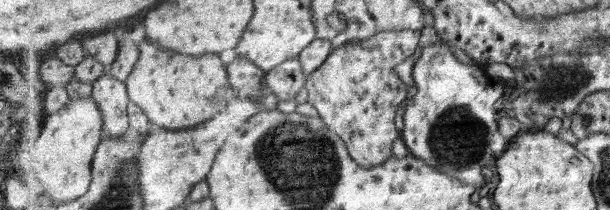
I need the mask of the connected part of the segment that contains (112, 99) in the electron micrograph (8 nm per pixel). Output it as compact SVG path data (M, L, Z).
M111 65L106 66L105 73L93 82L92 96L103 114L104 136L117 139L126 132L132 132L128 124L128 102L131 98L127 83L112 76Z

